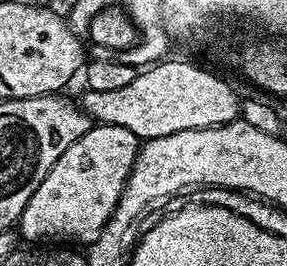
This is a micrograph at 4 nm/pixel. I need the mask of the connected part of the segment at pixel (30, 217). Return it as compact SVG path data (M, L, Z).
M96 123L91 129L85 133L84 136L81 138L77 138L77 142L73 142L73 146L69 146L69 150L65 150L65 154L61 154L61 158L57 158L57 162L53 166L53 170L49 170L49 174L45 174L45 182L41 182L41 186L37 186L37 194L33 194L33 198L29 198L29 202L25 206L25 210L22 214L19 215L19 223L17 225L18 231L21 233L23 231L23 236L25 239L24 241L27 242L66 242L68 245L71 246L88 246L94 243L96 239L99 238L99 236L102 234L104 228L107 227L108 224L112 223L114 214L115 214L115 207L119 204L119 199L121 198L121 194L123 193L123 187L127 185L127 179L129 178L129 174L131 173L131 168L135 165L135 159L137 158L137 154L139 153L141 147L141 141L138 136L135 136L132 132L129 130L125 130L125 126L113 126L112 124L101 124Z

